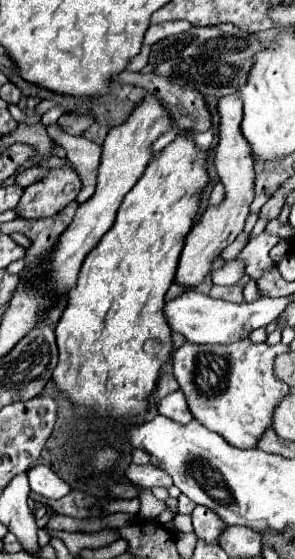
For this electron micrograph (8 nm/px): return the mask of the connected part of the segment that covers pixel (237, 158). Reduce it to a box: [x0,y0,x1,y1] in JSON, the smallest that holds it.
[177,91,255,287]

